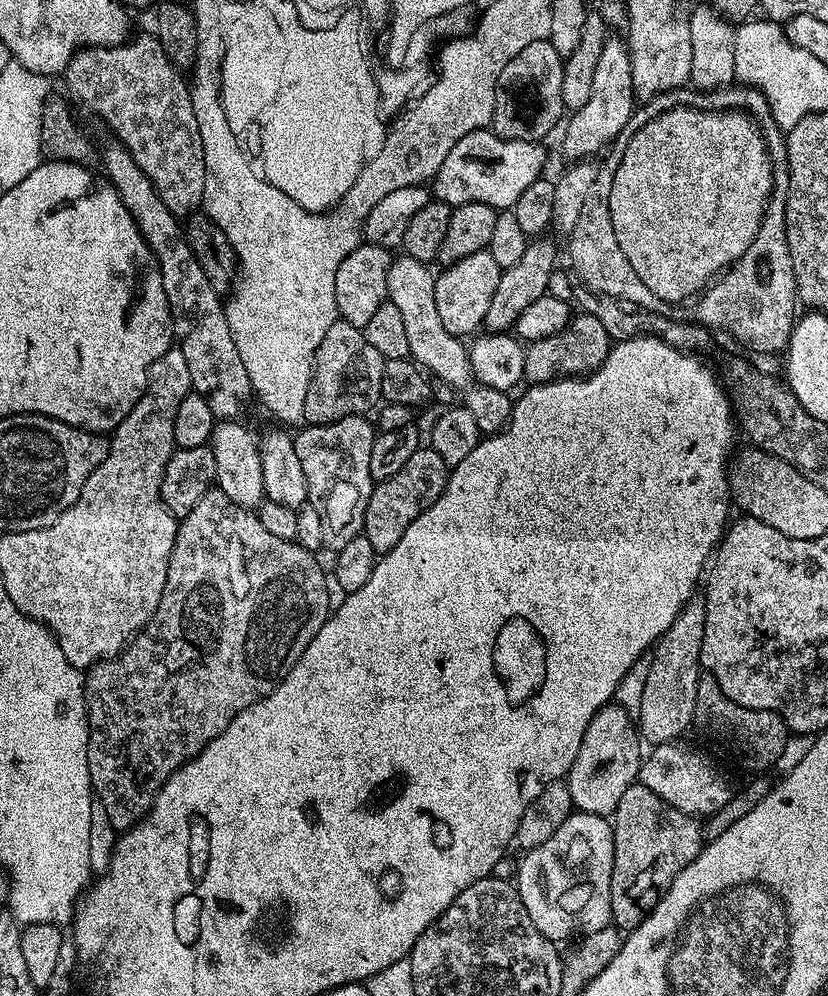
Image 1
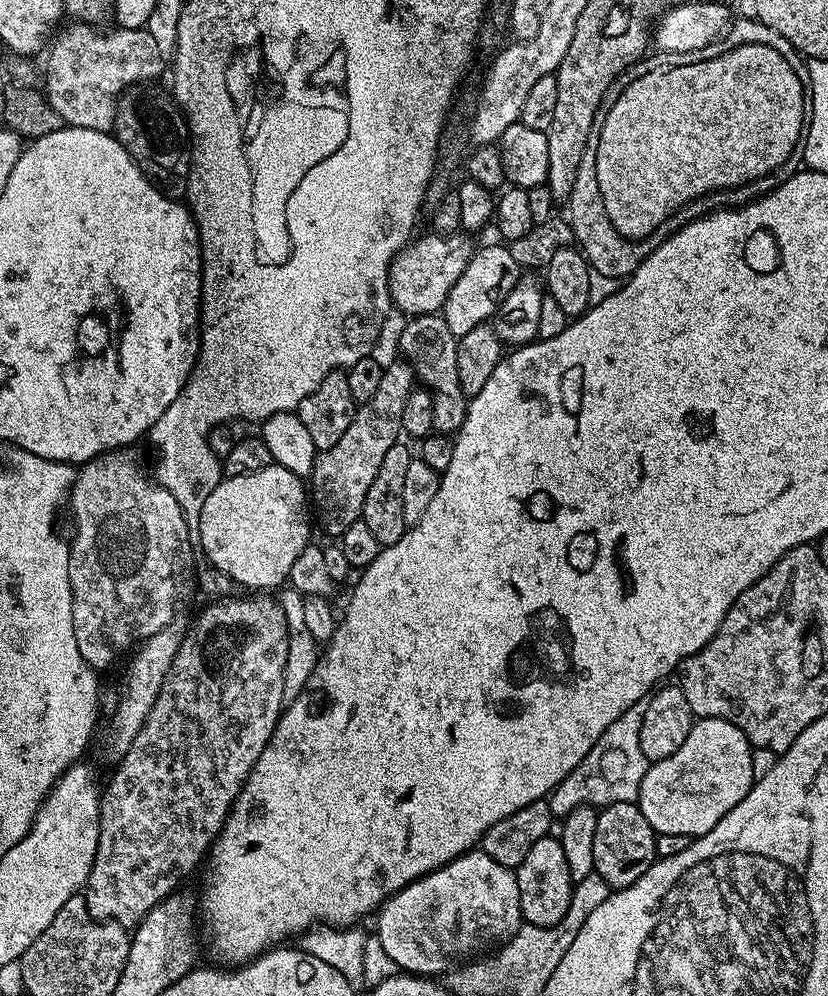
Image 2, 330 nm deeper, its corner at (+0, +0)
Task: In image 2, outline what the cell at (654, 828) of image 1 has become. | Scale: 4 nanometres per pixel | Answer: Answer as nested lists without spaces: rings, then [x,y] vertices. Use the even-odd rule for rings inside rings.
[[[627,800],[606,804],[597,811],[596,817],[598,827],[594,829],[595,875],[600,875],[612,890],[638,882],[638,878],[642,878],[642,874],[646,874],[646,870],[650,870],[650,866],[658,859],[658,833],[650,826],[650,822],[646,822],[639,803]]]

